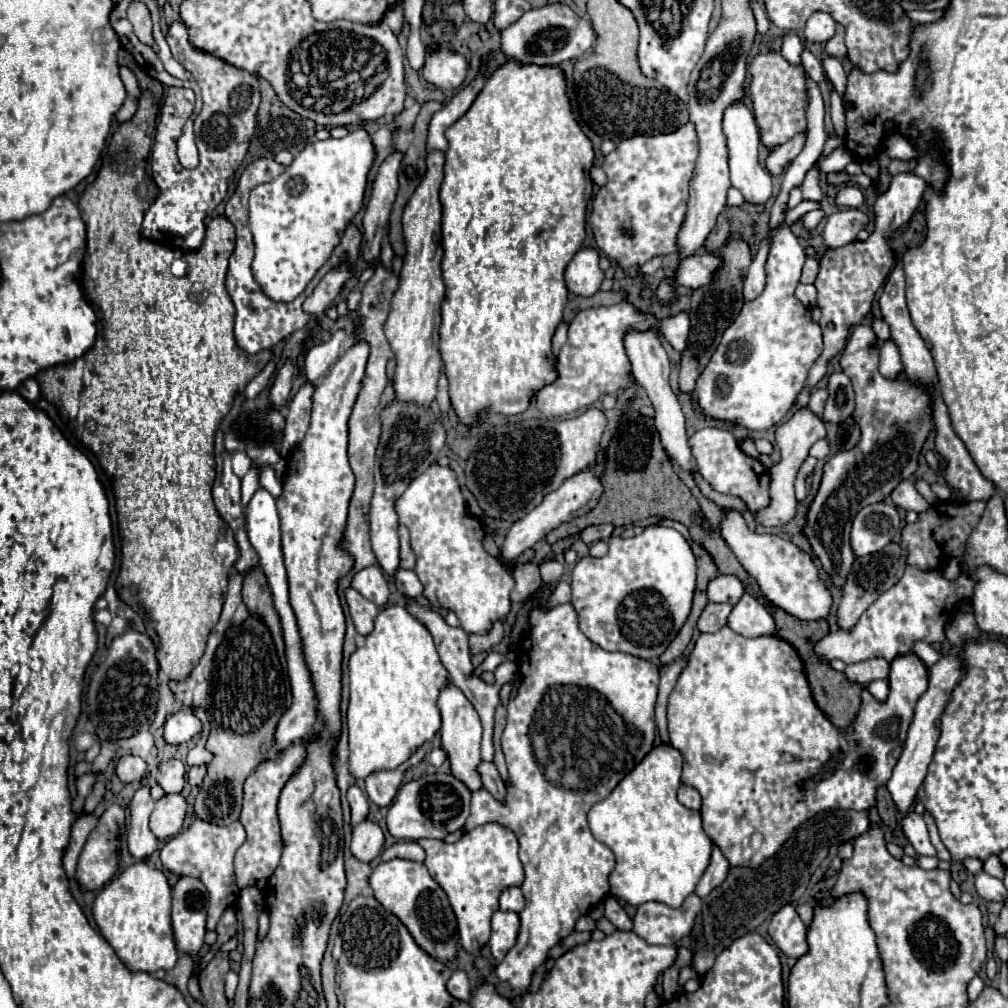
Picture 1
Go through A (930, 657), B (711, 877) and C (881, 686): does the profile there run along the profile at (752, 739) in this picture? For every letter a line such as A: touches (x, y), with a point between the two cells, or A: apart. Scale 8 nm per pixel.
A: touches (920, 659)
B: touches (722, 853)
C: touches (875, 698)

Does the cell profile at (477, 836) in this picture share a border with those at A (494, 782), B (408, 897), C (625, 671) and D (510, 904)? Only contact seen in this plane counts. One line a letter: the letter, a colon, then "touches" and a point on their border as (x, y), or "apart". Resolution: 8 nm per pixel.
A: apart
B: touches (448, 900)
C: touches (516, 838)
D: touches (503, 890)

